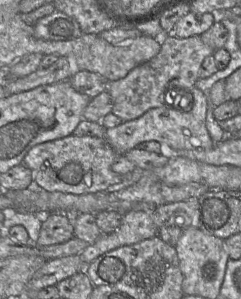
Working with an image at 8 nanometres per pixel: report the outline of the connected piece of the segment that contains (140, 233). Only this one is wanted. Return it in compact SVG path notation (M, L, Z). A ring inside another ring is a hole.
M128 211L123 214L122 223L114 232L102 234L81 252L80 257L89 264L100 255L120 246L133 245L157 236L158 229L149 211Z

